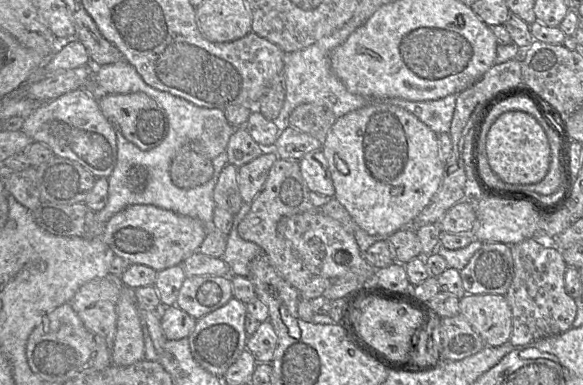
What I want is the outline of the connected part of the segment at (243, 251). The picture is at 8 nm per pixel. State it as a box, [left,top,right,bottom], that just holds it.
[222,221,263,277]

